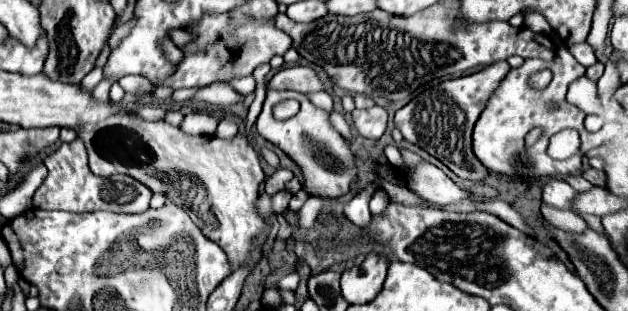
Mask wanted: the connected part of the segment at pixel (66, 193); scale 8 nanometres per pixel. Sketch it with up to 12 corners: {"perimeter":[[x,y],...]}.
{"perimeter":[[74,139],[44,159],[36,209],[144,213],[152,191],[98,177]]}

